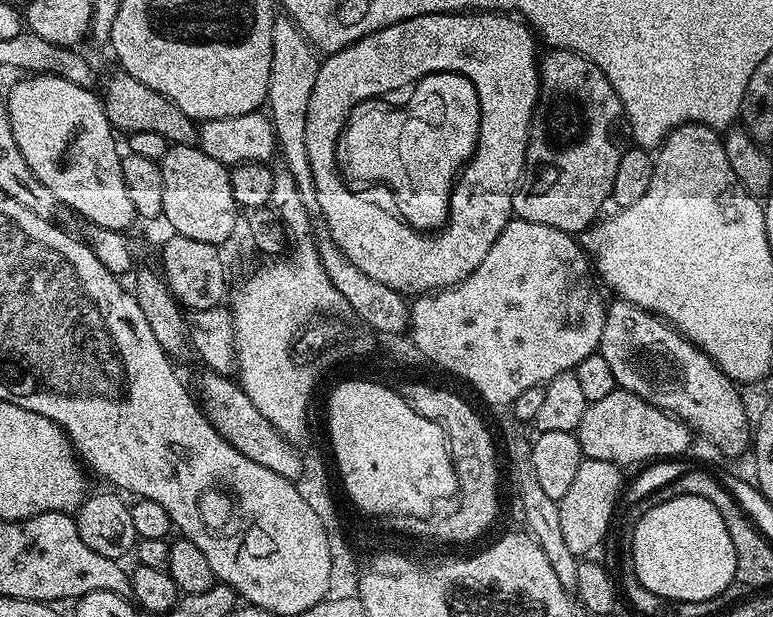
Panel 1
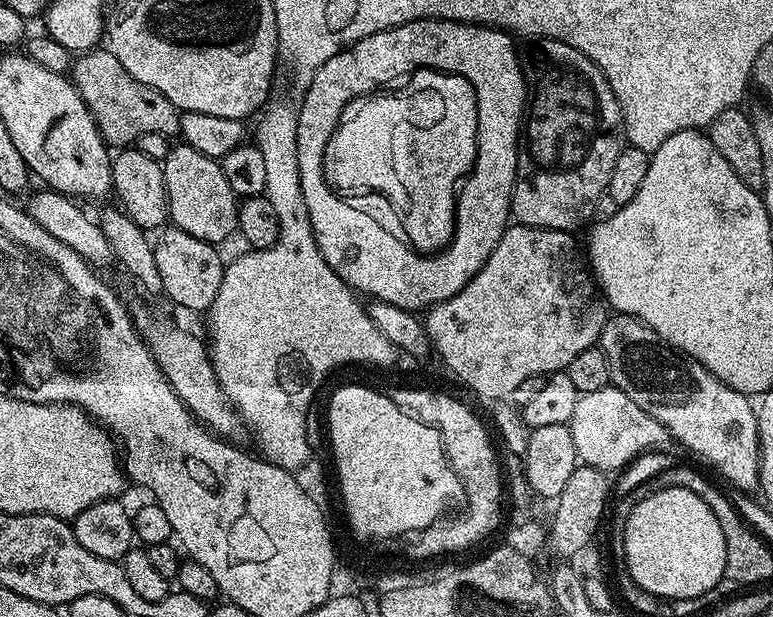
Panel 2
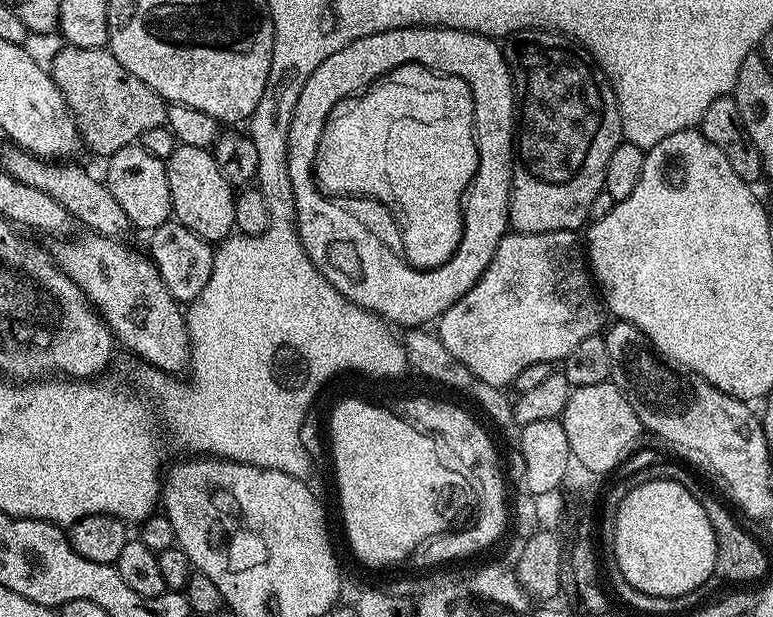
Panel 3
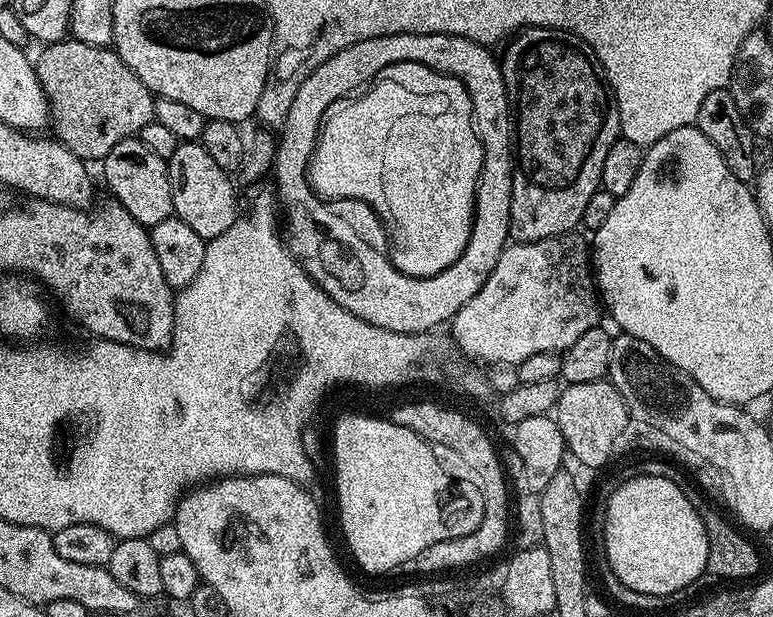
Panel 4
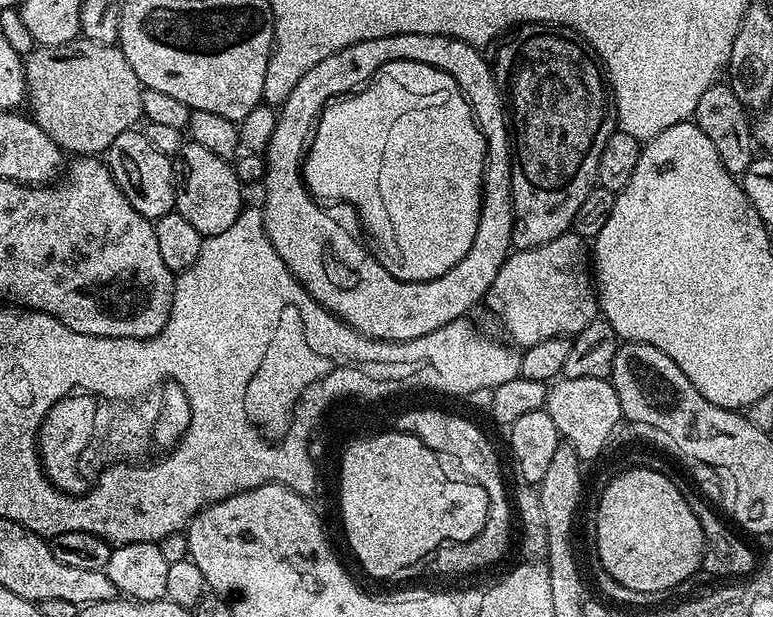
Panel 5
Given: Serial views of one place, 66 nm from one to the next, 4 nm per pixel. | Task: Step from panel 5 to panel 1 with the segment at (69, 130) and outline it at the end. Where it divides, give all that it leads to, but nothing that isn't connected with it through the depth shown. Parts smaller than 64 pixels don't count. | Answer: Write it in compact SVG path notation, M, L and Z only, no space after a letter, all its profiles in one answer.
M116 70L108 80L108 96L103 97L104 109L108 112L108 120L113 129L120 134L131 134L146 130L149 134L162 134L172 144L196 144L198 140L197 121L191 120L170 98L158 94L158 90L150 90L138 78L128 72Z

